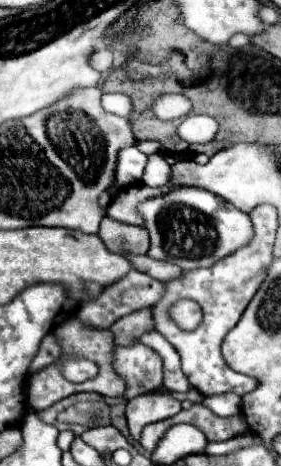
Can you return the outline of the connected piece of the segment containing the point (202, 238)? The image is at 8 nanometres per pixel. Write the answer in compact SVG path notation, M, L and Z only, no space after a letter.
M179 188L167 196L147 200L141 204L141 214L145 228L151 234L149 256L157 260L171 260L183 270L207 268L229 256L247 240L251 240L251 218L239 212L233 204L219 200L211 192L201 192L195 188Z

